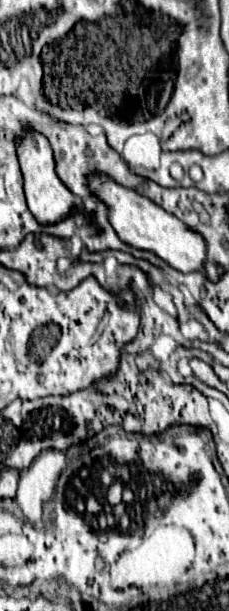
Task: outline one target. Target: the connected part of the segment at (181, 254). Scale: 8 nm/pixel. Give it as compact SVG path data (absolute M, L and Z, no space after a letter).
M99 178L91 182L91 190L95 190L95 194L99 194L99 198L107 202L107 206L111 206L109 210L111 226L117 230L119 238L131 244L133 248L155 252L155 256L159 256L179 272L195 272L199 270L203 258L207 258L203 238L187 230L187 226L183 226L179 218L165 212L161 206L157 206L149 198L135 194L135 190L127 190L125 186L115 186L115 182L99 182Z

